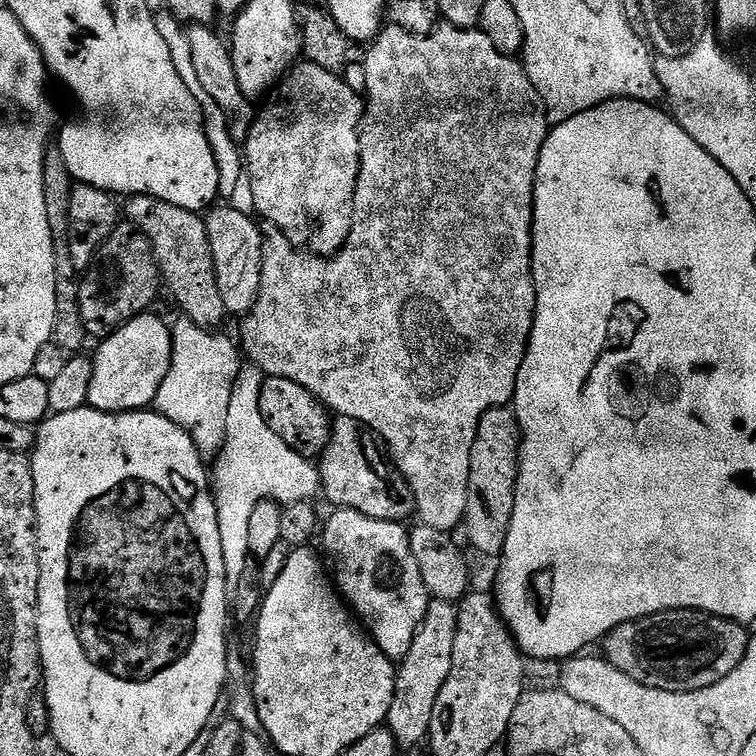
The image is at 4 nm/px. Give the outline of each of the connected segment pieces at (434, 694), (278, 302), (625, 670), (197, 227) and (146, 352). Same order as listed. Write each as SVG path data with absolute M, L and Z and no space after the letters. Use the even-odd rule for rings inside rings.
M431 599L409 653L396 668L394 702L390 702L386 727L401 749L416 748L428 739L430 718L434 718L434 702L438 702L438 693L446 678L450 678L454 662L454 638L458 630L456 609L456 604Z
M444 22L433 32L416 36L413 32L395 26L385 27L371 41L362 73L366 103L364 116L360 120L360 169L352 203L352 233L336 255L325 258L301 250L290 242L290 238L286 238L282 230L278 230L278 226L268 224L263 229L258 298L252 311L243 317L241 324L244 325L240 328L238 340L243 355L257 368L261 368L265 376L290 378L290 382L304 384L306 390L317 396L325 408L336 416L354 418L369 433L375 434L381 441L384 439L388 443L387 455L391 463L397 472L404 475L405 482L414 494L415 515L419 523L451 533L452 528L459 529L464 523L470 482L470 450L474 450L478 422L482 422L482 414L486 414L486 410L503 408L513 403L518 370L528 351L528 339L536 317L536 283L532 273L532 207L538 158L542 154L550 125L548 115L544 113L540 91L534 82L530 82L523 63L496 50L493 42L481 30L455 28ZM334 268L340 275L336 283Z
M660 612L657 616L647 616L615 628L602 641L602 656L618 670L622 670L622 674L634 678L634 682L642 682L642 686L667 692L693 692L714 686L714 682L722 682L722 678L726 678L726 674L730 674L734 666L742 662L750 639L748 631L743 624L712 616L708 612Z
M153 196L127 197L123 201L122 212L126 220L128 216L132 223L129 225L152 243L152 252L156 256L163 283L180 303L180 312L198 327L219 329L219 324L226 320L226 313L214 274L214 258L210 254L205 217L199 212L182 210L182 206L167 204Z
M154 312L136 316L118 331L105 337L92 356L88 404L100 412L132 412L147 409L171 366L171 327Z

